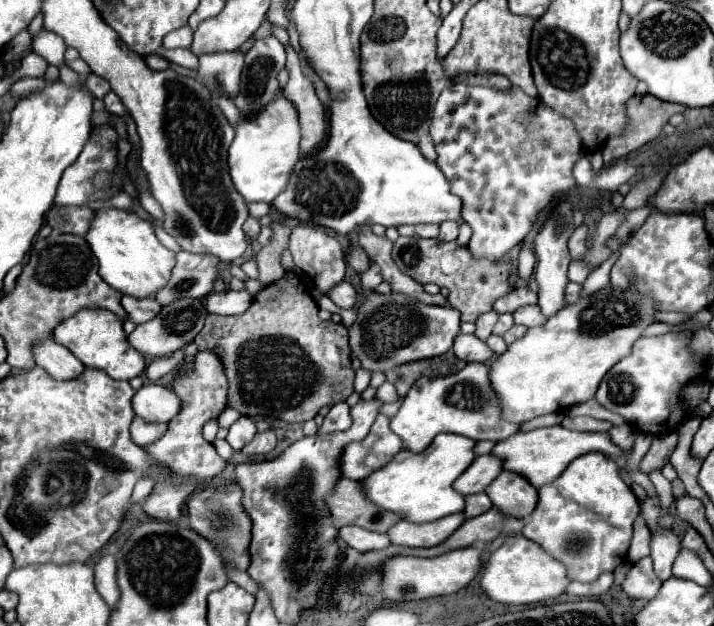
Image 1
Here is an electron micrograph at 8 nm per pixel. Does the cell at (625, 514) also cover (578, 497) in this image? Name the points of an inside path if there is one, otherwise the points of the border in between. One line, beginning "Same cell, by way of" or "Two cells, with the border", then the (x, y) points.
Same cell, by way of (602, 498)

